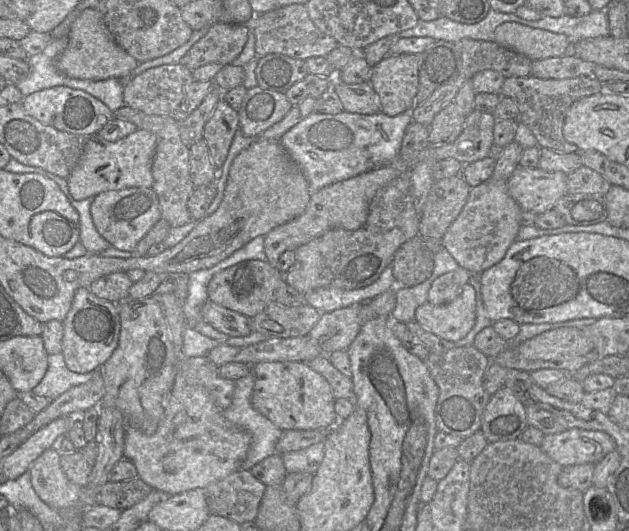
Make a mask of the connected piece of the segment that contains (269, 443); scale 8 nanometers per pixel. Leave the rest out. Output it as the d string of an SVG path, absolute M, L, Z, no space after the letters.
M252 372L235 380L232 403L223 410L223 416L227 420L251 437L251 444L240 470L251 470L263 459L277 453L276 443L284 431L252 406L253 387Z

